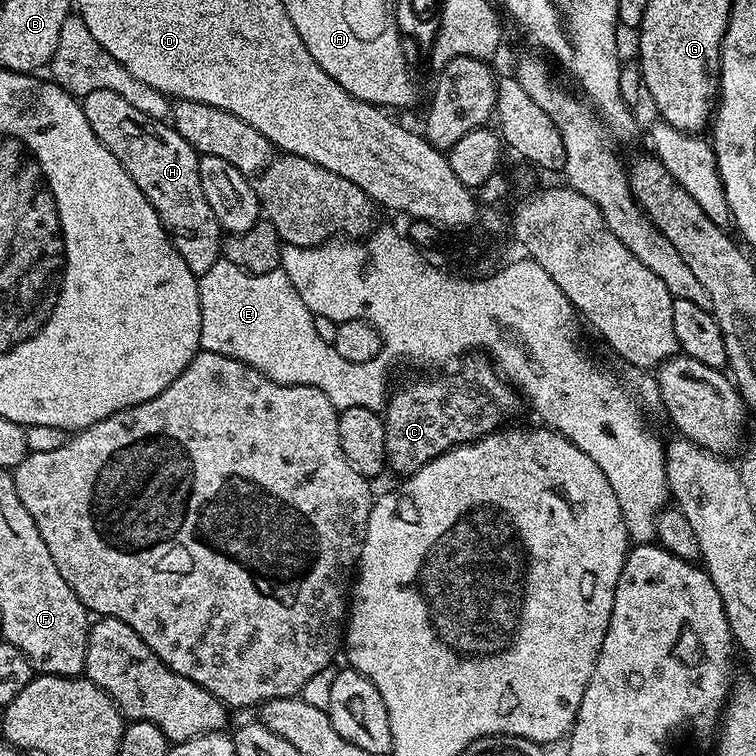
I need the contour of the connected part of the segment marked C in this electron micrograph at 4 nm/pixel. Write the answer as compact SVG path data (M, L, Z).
M476 358L465 359L465 364L449 376L440 376L437 380L412 380L389 395L382 412L384 459L389 469L404 472L400 474L417 472L426 466L426 462L459 444L481 440L483 436L501 431L511 421L508 419L516 412L517 393L487 359L472 359Z

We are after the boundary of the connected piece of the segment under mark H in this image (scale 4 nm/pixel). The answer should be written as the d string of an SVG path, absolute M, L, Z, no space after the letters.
M94 90L86 94L82 98L82 107L86 122L90 122L90 130L94 130L102 146L106 146L106 150L110 150L110 154L114 154L114 158L122 162L126 174L134 178L138 190L142 190L150 206L154 206L158 218L164 223L165 230L171 234L172 244L178 254L182 254L186 266L190 266L190 270L197 277L206 274L206 270L210 270L210 266L214 266L214 262L221 259L222 229L218 218L214 218L214 210L210 210L210 202L206 202L206 194L202 194L202 178L198 174L200 156L190 146L190 142L186 142L186 138L182 138L182 134L178 134L171 123L142 114L142 110L130 106L130 102L126 102L122 94L114 94L114 90Z

